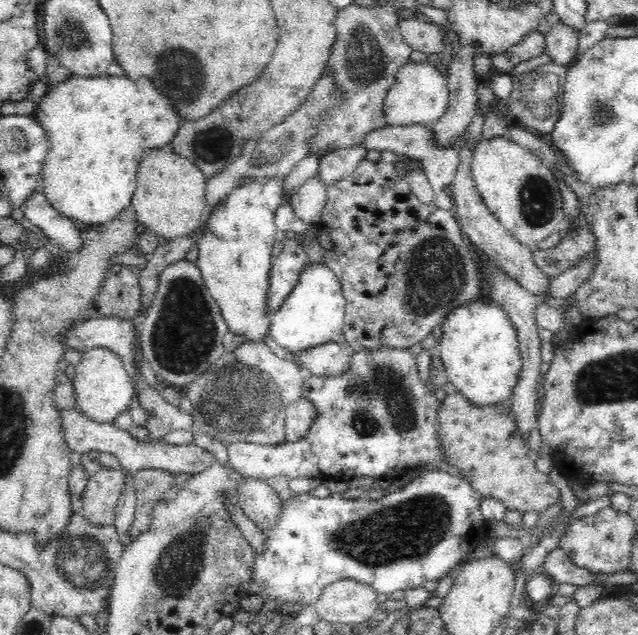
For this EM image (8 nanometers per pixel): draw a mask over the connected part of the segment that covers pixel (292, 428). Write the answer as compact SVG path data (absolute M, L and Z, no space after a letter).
M300 397L289 409L286 418L287 439L290 442L302 440L318 420L318 407L311 398Z

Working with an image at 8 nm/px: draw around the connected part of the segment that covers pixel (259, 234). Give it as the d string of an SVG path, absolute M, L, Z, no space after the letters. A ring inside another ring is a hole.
M271 180L267 184L248 183L246 187L239 188L214 215L208 219L206 232L197 248L199 257L198 266L204 275L204 281L210 293L214 296L221 311L223 320L233 332L248 343L265 344L266 338L272 338L272 319L274 313L271 308L272 286L272 244L275 240L277 228L275 225L275 212L282 202L282 181Z

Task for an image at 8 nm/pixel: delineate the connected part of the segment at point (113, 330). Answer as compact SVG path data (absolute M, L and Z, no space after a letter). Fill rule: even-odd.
M94 318L67 327L58 332L61 347L86 354L94 349L104 348L114 352L120 359L133 356L135 342L133 321Z

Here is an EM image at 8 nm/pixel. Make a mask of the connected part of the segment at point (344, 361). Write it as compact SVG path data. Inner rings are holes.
M336 342L304 352L304 356L299 358L302 363L300 366L304 366L305 370L312 372L313 375L321 377L346 375L348 371L351 371L354 359L354 353L346 352Z

